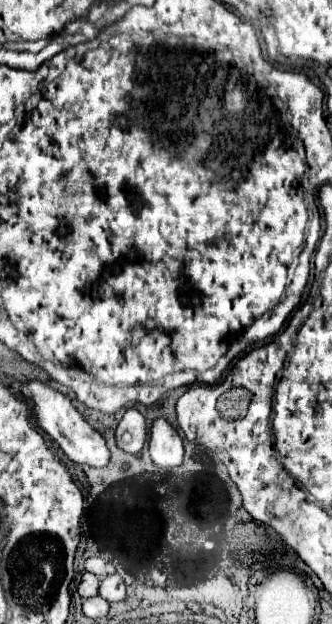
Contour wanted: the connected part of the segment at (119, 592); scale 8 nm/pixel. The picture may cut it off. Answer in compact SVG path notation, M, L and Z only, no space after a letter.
M118 573L108 575L106 579L102 579L102 583L100 583L100 597L106 599L108 603L122 601L126 597L126 585L124 585L124 581L122 581L122 577Z

